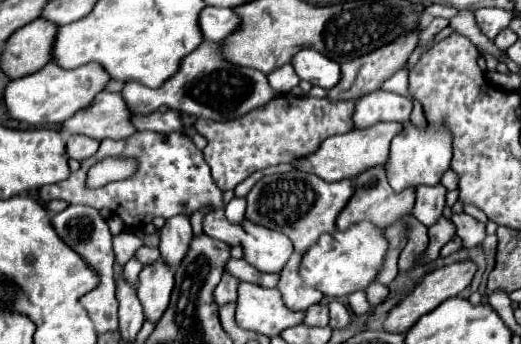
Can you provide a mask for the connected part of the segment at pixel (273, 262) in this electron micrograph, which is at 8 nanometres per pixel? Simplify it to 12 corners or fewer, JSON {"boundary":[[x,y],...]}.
{"boundary":[[243,221],[245,261],[279,273],[293,253],[273,229]]}

